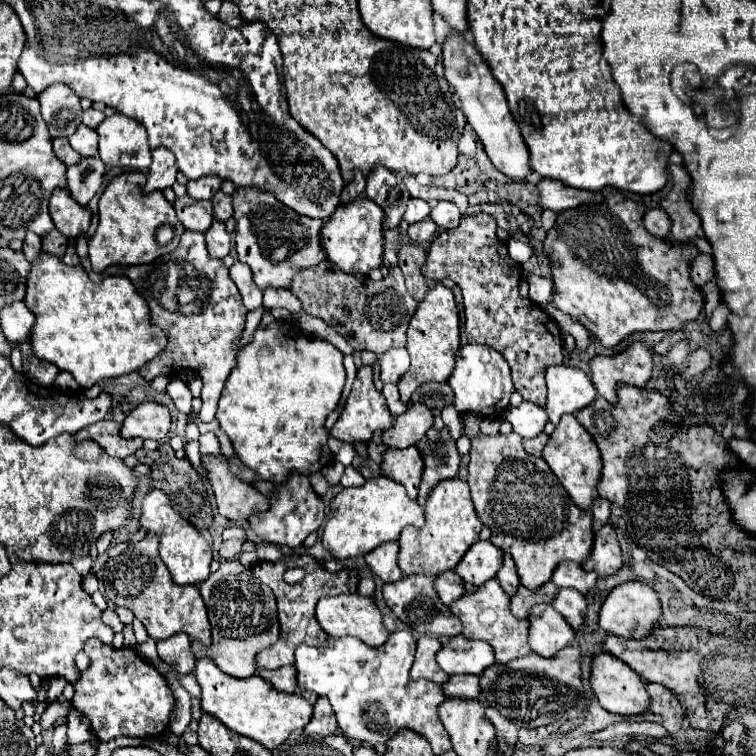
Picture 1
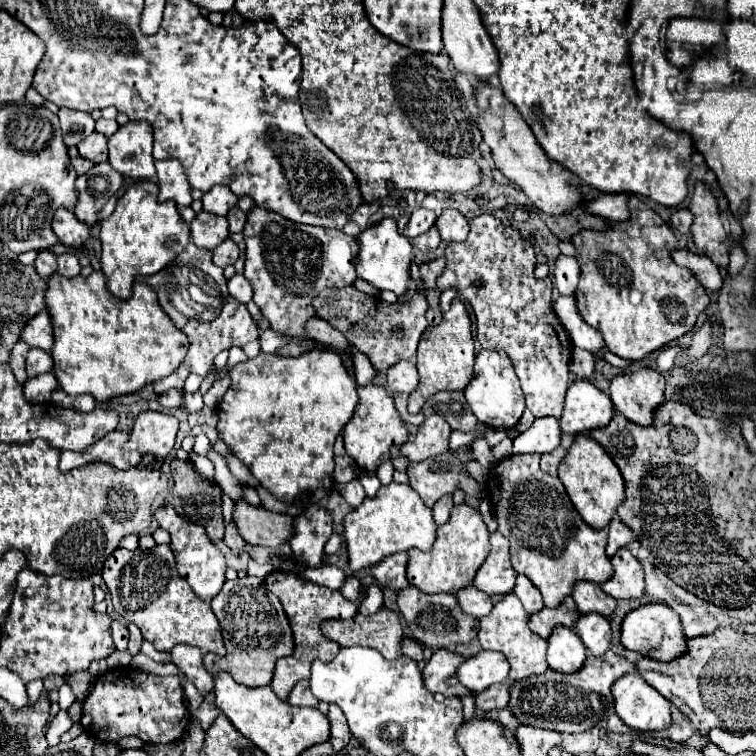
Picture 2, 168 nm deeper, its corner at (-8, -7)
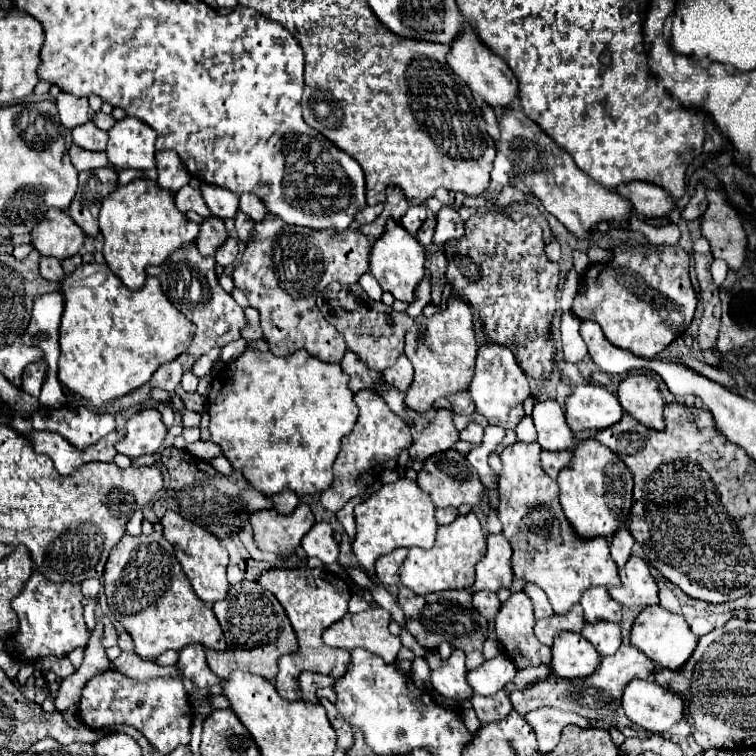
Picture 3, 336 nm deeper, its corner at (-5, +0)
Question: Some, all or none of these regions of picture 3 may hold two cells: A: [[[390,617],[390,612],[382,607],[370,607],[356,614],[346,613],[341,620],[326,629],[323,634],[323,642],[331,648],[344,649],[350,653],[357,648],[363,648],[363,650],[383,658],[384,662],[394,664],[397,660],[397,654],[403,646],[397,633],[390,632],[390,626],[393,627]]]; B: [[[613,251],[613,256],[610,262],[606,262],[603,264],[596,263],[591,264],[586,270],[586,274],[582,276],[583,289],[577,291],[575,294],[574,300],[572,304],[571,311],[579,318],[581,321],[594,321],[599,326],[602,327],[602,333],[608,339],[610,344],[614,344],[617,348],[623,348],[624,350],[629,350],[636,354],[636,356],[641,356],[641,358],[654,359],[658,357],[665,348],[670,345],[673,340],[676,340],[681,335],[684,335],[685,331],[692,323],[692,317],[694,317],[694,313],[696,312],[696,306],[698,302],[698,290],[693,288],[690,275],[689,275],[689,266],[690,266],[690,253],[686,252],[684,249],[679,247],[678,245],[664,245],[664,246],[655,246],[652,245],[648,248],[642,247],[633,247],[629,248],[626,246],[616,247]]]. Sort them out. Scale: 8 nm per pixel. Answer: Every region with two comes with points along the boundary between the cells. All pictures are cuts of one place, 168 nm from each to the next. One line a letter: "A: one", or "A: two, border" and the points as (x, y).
A: one
B: one

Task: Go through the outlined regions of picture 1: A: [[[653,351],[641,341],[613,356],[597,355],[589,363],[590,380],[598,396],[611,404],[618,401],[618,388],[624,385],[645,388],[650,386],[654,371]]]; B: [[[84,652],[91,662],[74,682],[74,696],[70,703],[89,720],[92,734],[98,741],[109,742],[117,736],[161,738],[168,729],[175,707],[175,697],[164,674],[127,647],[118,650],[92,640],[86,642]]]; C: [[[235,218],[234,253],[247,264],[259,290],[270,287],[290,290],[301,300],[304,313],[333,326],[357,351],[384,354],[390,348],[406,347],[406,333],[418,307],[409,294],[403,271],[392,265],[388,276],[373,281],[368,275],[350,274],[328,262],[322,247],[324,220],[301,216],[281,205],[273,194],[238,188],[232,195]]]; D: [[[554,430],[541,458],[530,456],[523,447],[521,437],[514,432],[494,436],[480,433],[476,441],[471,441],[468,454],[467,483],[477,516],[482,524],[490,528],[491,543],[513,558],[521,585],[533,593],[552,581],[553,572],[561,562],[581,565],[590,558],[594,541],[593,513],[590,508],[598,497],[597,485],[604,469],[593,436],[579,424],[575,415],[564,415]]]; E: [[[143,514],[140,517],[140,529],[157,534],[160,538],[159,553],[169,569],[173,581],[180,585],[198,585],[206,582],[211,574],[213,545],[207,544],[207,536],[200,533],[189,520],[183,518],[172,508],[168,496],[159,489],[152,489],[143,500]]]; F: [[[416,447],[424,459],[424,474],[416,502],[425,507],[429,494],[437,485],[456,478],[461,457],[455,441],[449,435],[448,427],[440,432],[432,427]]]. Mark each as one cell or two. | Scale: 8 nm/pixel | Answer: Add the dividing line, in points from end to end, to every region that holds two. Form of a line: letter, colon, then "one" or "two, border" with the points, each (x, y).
A: one
B: one
C: two, border (327, 261), (301, 269), (292, 278), (290, 289)
D: two, border (543, 457), (571, 499), (582, 509), (589, 510)
E: one
F: one

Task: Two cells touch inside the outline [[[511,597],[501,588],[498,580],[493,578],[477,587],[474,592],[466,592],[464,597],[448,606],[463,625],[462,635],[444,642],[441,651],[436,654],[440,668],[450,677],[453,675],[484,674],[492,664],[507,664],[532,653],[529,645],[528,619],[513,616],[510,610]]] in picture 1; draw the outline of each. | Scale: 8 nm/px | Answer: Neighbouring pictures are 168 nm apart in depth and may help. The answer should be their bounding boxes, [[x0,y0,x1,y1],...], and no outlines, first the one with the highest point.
[[448,578,532,665],[436,635,496,677]]

